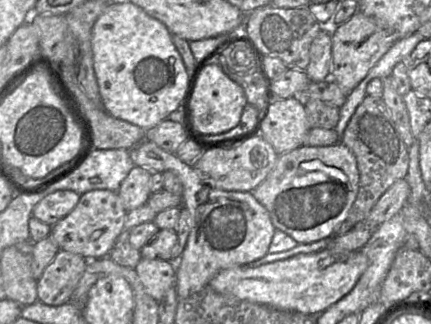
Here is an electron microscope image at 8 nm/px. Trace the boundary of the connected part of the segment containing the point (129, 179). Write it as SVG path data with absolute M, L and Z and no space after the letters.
M134 166L117 191L127 212L147 203L150 196L152 172L145 167Z

